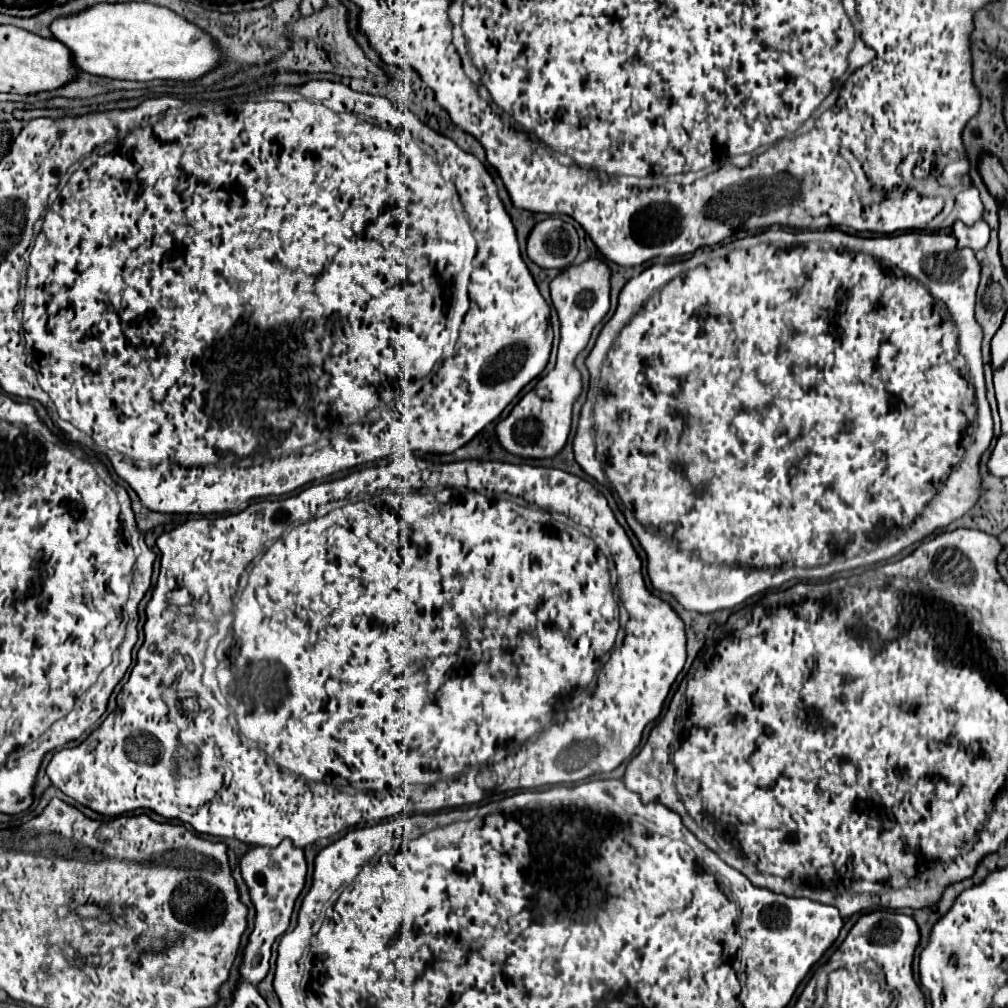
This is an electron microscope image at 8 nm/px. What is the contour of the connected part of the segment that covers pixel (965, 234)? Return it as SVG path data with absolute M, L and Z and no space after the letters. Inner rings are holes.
M956 222L956 226L952 226L952 232L960 248L972 248L974 252L984 250L990 240L990 228L986 222L976 222L976 226L970 228L964 226L962 222Z

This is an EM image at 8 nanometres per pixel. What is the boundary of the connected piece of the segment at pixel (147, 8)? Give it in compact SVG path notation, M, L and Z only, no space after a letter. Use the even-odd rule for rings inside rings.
M98 2L80 12L58 16L50 32L72 52L74 64L88 74L120 80L196 80L220 62L208 34L176 12L146 2Z

